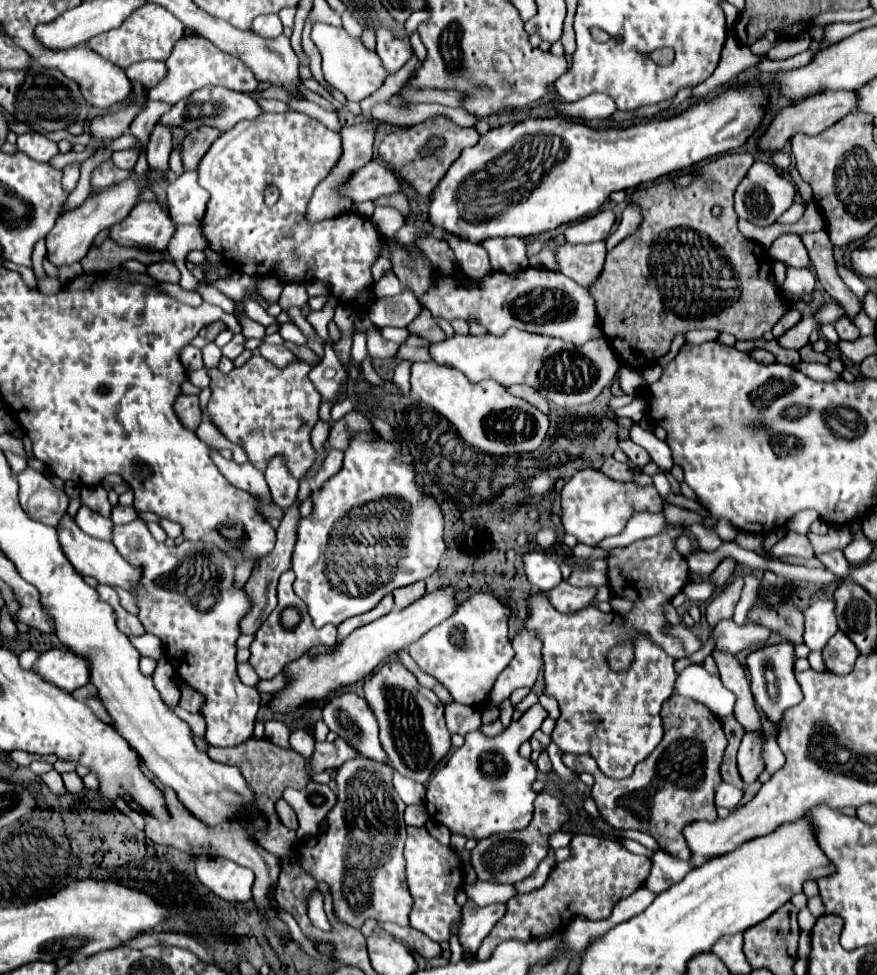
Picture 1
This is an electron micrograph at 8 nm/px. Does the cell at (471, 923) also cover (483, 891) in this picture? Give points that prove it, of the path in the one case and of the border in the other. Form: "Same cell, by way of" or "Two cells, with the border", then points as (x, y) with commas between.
Two cells, with the border (467, 899), (472, 899), (479, 907), (486, 907), (492, 904), (506, 904)

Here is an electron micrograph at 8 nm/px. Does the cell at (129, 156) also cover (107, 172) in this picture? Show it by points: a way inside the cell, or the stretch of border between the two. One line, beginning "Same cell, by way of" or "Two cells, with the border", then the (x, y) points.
Two cells, with the border (111, 159), (112, 162), (114, 162), (114, 164), (118, 168), (129, 170), (132, 172)

